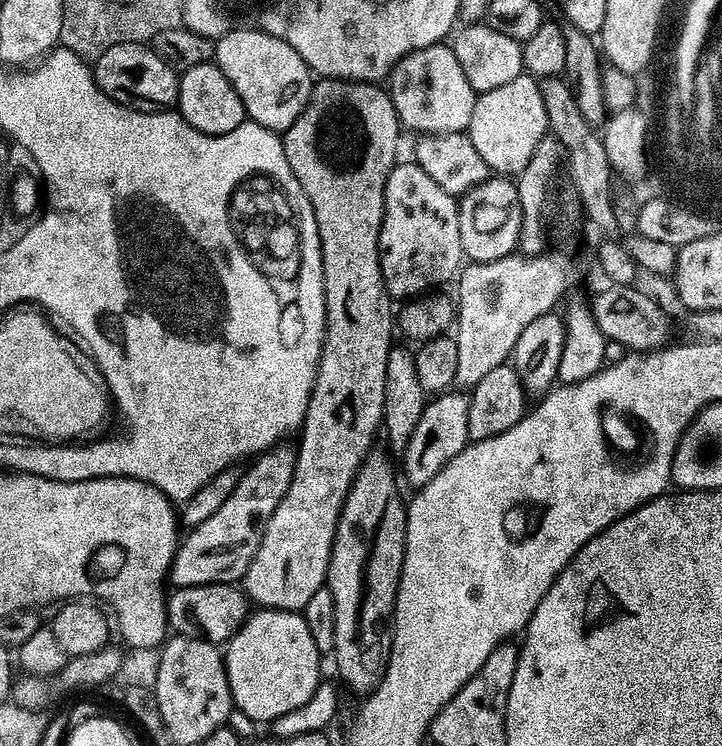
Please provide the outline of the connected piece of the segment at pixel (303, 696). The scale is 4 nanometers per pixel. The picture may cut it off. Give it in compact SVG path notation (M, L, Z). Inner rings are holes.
M260 608L253 611L244 625L228 639L222 655L233 705L257 722L270 722L274 718L282 718L282 714L289 710L298 710L298 706L307 702L310 694L314 694L322 682L322 653L318 646L314 646L314 634L310 634L310 626L306 626L300 612L287 612L281 608Z

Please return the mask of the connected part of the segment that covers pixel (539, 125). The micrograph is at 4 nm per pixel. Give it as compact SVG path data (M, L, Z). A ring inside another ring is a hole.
M521 74L514 78L514 82L506 82L506 86L479 93L466 131L470 142L474 142L474 150L482 154L482 162L486 162L488 169L509 178L519 176L522 170L526 170L526 162L534 158L538 142L542 142L549 131L546 106L543 105L537 77Z

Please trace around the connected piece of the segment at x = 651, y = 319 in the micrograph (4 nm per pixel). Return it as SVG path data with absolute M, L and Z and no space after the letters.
M636 286L607 287L597 294L596 301L591 301L590 307L602 334L613 345L621 344L629 353L655 352L673 339L672 320L654 297L639 292Z

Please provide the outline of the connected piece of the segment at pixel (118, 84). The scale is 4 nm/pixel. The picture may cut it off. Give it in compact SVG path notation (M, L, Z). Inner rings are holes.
M123 42L122 45L113 46L106 50L94 62L94 75L96 85L114 102L127 108L137 108L139 112L163 112L171 109L180 99L180 77L169 64L162 62L152 47L136 42Z

